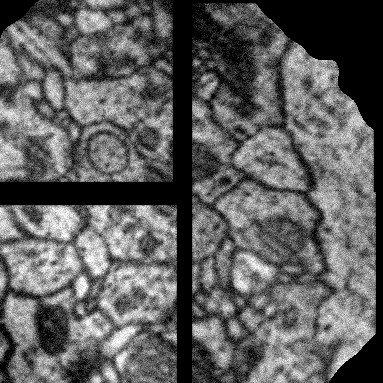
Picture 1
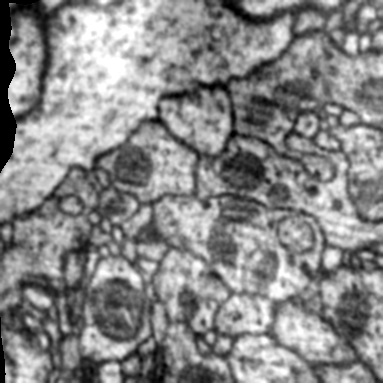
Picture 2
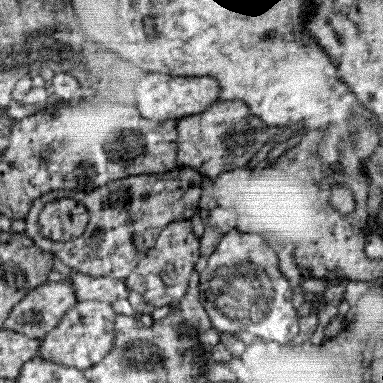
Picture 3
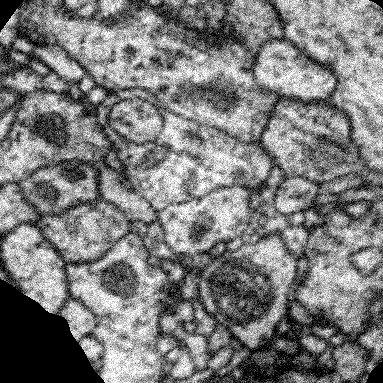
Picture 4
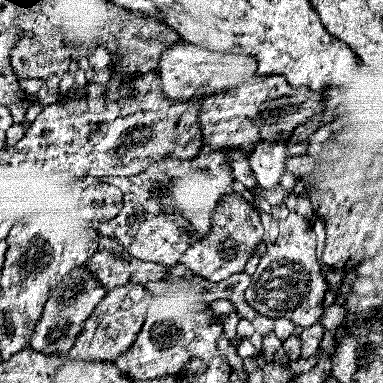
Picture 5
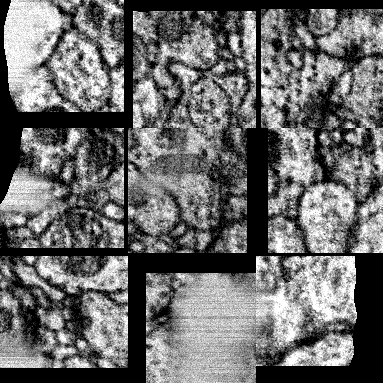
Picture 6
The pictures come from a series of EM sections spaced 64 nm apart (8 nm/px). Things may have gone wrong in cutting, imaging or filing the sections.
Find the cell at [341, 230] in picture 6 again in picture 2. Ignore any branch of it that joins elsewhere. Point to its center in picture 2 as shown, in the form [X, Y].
[206, 120]

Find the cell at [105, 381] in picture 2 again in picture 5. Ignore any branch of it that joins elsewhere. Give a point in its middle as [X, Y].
[284, 328]

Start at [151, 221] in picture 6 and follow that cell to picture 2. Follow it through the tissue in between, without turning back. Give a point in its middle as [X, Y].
[187, 290]

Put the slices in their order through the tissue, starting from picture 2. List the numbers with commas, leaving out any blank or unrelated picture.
2, 1, 3, 4, 5, 6

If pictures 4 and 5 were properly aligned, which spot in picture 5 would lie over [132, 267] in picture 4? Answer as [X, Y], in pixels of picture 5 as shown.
[176, 320]

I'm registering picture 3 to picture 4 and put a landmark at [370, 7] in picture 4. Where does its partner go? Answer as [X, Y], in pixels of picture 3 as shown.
[199, 0]

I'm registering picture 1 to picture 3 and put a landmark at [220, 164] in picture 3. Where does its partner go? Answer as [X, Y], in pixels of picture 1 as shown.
[249, 233]

